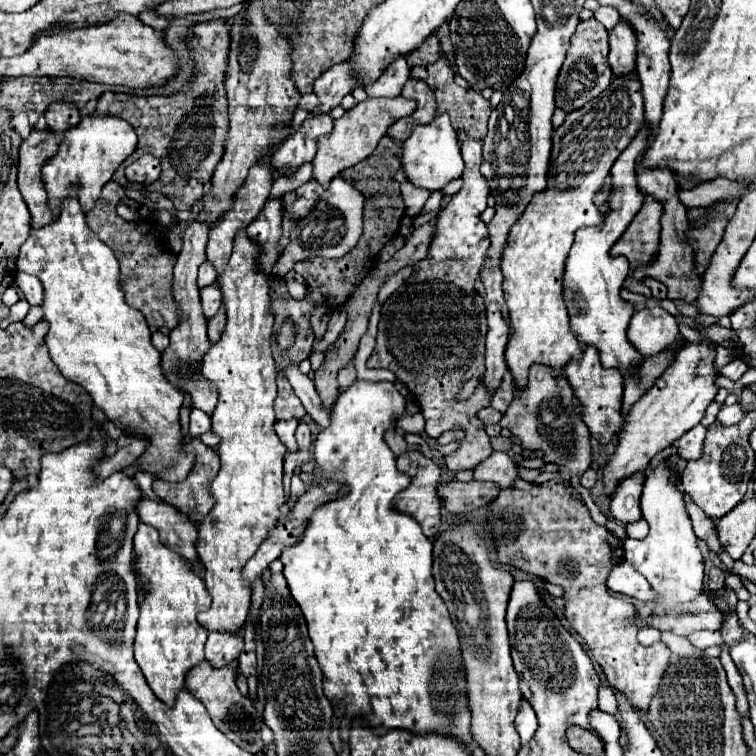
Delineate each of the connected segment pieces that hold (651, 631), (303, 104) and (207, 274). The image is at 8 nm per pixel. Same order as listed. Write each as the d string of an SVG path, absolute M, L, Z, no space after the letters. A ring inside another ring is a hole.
M646 626L638 630L637 639L641 644L653 644L653 642L659 642L659 638L661 638L661 632L657 628Z
M311 92L311 94L303 94L297 108L295 110L307 110L307 112L313 112L315 108L319 108L319 98Z
M205 260L199 266L199 280L197 280L197 284L199 284L199 288L203 288L203 286L209 286L209 284L215 284L215 280L217 280L217 270L213 268L213 264L209 264L209 260Z

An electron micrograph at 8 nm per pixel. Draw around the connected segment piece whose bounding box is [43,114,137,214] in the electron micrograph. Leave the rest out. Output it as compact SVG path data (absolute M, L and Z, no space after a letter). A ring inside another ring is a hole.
M111 114L81 116L77 126L71 126L61 134L57 154L51 156L51 160L47 160L47 164L43 166L43 182L47 186L51 212L59 214L59 204L67 196L69 184L81 184L79 202L83 206L83 212L89 212L95 200L99 198L101 188L111 180L113 172L135 148L137 148L135 130L123 118Z

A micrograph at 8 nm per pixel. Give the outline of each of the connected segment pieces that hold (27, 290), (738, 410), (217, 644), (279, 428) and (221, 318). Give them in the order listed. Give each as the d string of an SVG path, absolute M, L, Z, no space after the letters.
M17 272L15 282L17 282L19 290L25 294L25 300L27 300L29 304L39 306L39 304L43 302L43 286L41 286L41 282L37 280L37 276L29 276L29 274Z
M735 402L733 406L723 406L721 412L719 412L719 416L717 416L717 420L721 424L725 424L725 426L731 426L731 424L739 424L739 420L745 414L747 414L747 410L743 408L743 404L741 402Z
M243 628L237 632L209 632L209 640L205 644L205 658L213 666L223 666L235 660L243 650Z
M277 420L275 422L275 432L277 432L279 440L287 446L289 452L297 450L297 442L295 442L297 424L299 424L299 420Z
M221 307L221 310L211 318L211 320L207 320L207 328L209 328L209 340L215 344L215 342L219 342L219 338L221 338L221 334L225 330L225 322L227 322L227 318L225 318L225 308Z

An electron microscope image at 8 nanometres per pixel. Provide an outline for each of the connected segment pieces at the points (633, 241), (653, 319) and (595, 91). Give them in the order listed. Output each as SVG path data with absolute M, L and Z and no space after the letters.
M643 194L643 208L637 212L637 216L631 220L623 236L615 242L611 248L613 256L625 256L635 262L651 264L653 254L659 246L659 218L663 214L663 204L653 200L649 194Z
M663 308L637 310L627 328L629 342L643 356L659 354L669 346L675 346L681 338L677 320Z
M595 18L579 22L579 26L571 38L571 48L567 50L567 58L561 68L559 80L557 80L557 92L555 92L557 106L561 106L565 112L577 110L587 100L593 100L609 86L613 74L611 74L611 66L607 64L607 54L609 54L609 44L607 44L605 26L601 22L597 22Z

